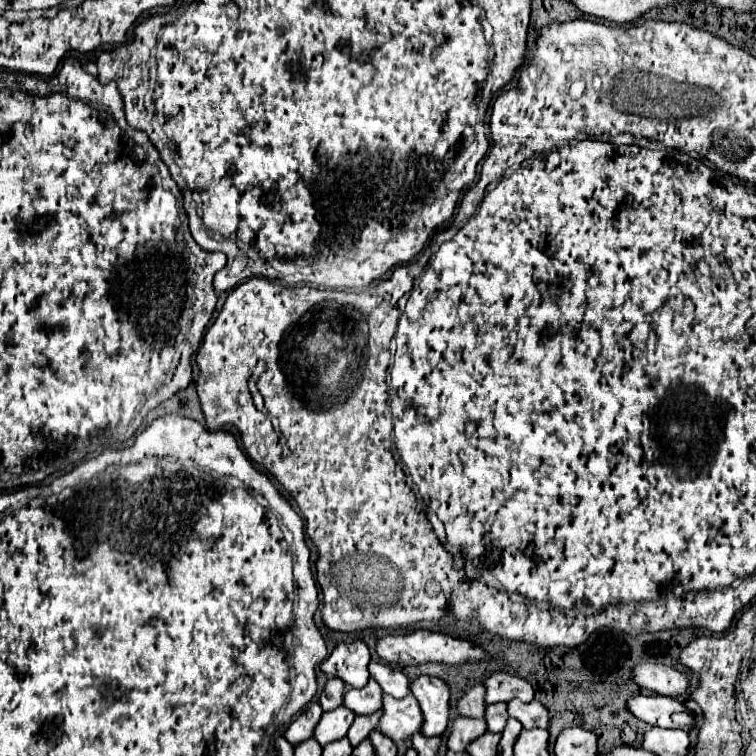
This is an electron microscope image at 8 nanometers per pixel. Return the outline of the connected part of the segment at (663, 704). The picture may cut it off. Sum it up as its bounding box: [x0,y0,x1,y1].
[628,695,686,729]

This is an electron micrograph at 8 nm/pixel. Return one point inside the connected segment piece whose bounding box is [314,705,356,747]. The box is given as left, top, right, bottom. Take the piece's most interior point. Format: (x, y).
(334, 725)

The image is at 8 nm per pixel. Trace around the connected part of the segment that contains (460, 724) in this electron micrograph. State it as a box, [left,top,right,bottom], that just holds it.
[448,717,488,753]

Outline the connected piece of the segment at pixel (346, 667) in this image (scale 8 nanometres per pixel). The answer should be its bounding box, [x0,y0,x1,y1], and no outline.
[320,641,370,687]

